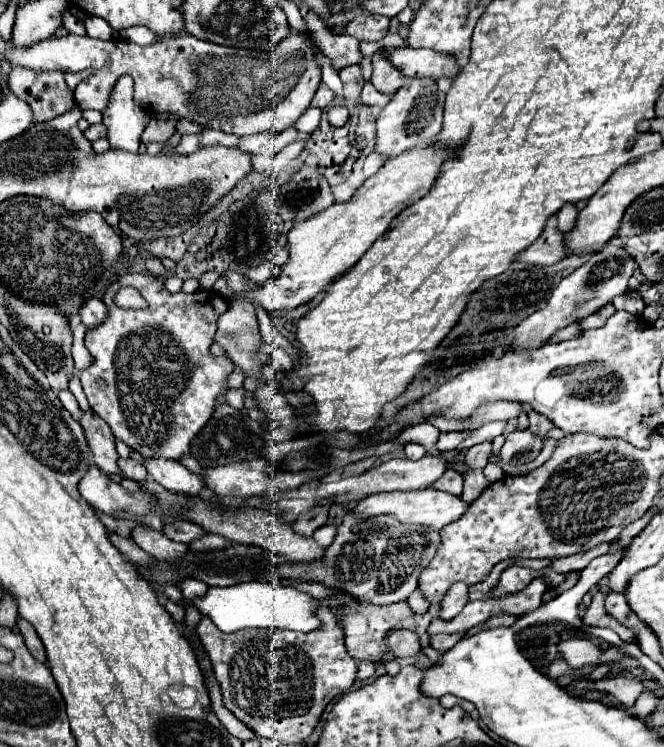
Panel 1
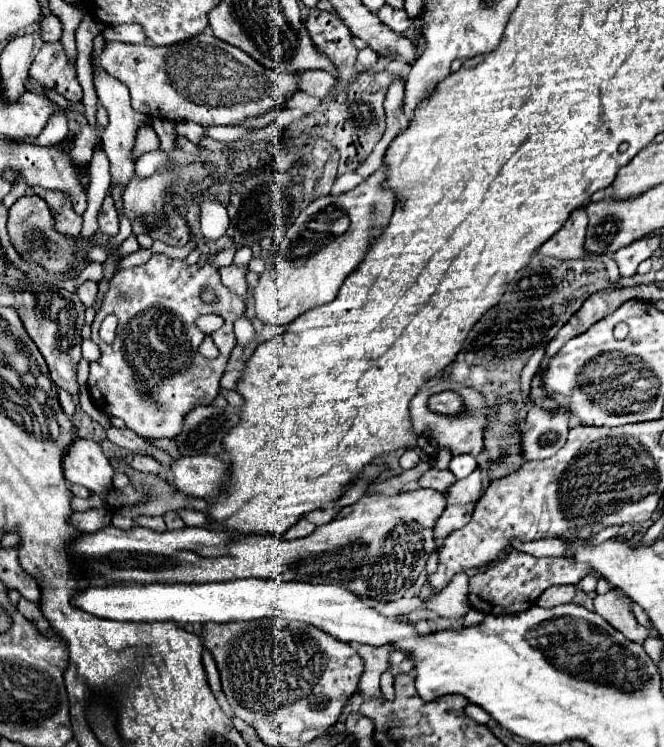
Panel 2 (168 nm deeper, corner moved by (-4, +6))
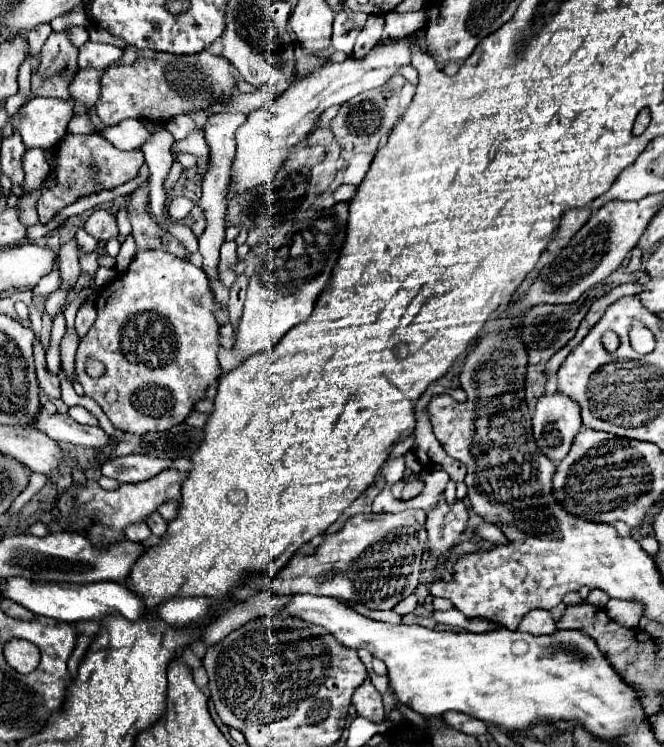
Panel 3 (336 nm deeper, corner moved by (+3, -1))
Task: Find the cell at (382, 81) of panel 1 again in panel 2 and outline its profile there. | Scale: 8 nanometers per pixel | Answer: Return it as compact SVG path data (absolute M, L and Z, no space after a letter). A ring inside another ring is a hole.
M394 79L388 87L388 93L386 93L386 99L396 99L396 105L398 105L398 111L400 111L400 101L402 101L402 95L404 95L404 81L402 79Z

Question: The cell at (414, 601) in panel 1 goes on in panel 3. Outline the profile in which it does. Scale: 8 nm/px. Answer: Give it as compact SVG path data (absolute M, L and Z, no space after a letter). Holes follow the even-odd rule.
M445 500L433 510L427 512L427 534L431 544L431 554L443 556L453 550L461 532L467 526L467 508L465 502L459 500L457 504L449 506Z

